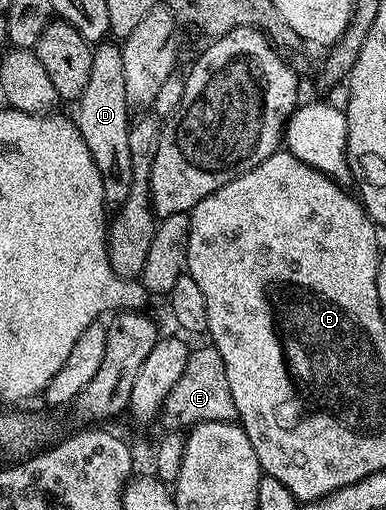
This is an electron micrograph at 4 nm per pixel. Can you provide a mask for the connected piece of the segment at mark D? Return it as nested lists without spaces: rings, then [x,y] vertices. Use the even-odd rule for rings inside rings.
[[[103,41],[93,48],[92,70],[88,86],[76,101],[76,122],[96,169],[100,169],[104,181],[104,197],[107,204],[120,205],[132,189],[132,149],[128,149],[128,133],[132,122],[132,108],[124,89],[124,57],[117,42]]]

